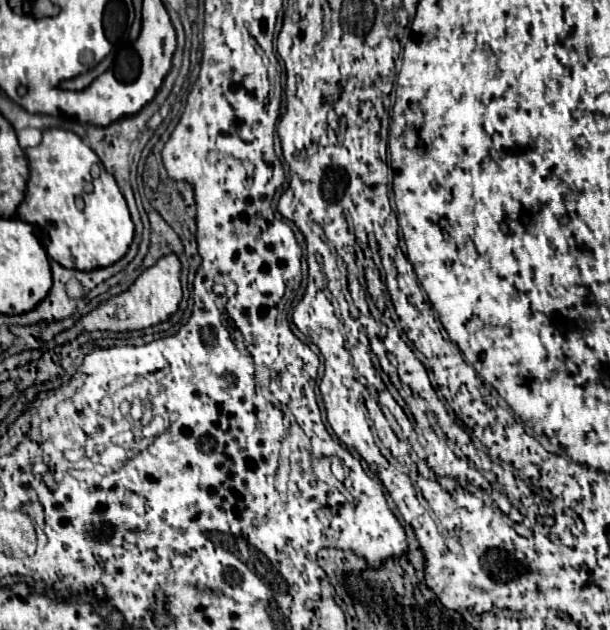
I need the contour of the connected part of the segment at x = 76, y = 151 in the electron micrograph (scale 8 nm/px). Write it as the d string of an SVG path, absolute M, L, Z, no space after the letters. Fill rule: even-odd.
M47 129L43 131L41 145L25 149L25 155L31 169L31 177L27 183L25 199L19 205L17 217L21 221L31 223L37 229L47 255L59 265L79 271L103 269L125 257L135 235L135 225L131 221L125 197L119 191L115 179L103 169L99 157L81 141L81 137L63 129Z

